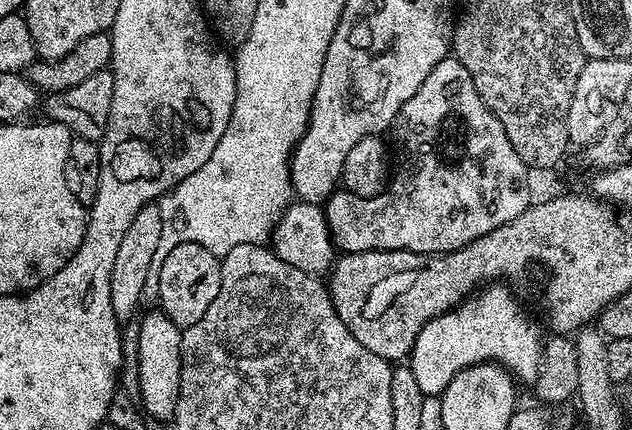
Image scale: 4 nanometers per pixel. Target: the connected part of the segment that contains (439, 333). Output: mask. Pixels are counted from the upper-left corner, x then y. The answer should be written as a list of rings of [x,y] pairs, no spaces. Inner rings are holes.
[[[496,281],[477,290],[452,310],[431,319],[422,329],[422,333],[418,333],[412,346],[410,366],[426,397],[441,396],[456,374],[476,363],[500,364],[512,375],[514,380],[521,384],[523,382],[528,385],[535,384],[540,368],[540,359],[544,356],[544,339],[542,334],[540,335],[539,325],[524,312],[523,305],[516,300],[515,293],[508,287],[511,286]]]

